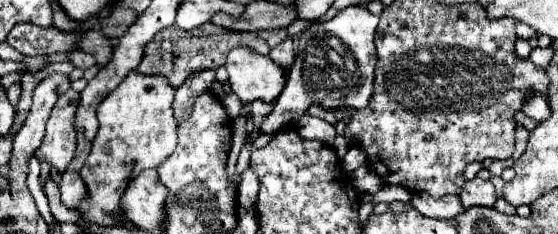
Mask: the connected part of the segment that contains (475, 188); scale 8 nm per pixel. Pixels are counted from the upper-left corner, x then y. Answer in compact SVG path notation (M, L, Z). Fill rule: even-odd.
M474 177L472 181L466 181L466 183L462 185L460 201L462 201L464 209L478 207L478 205L494 207L494 201L496 201L494 185L492 185L490 181L482 181L480 177Z

